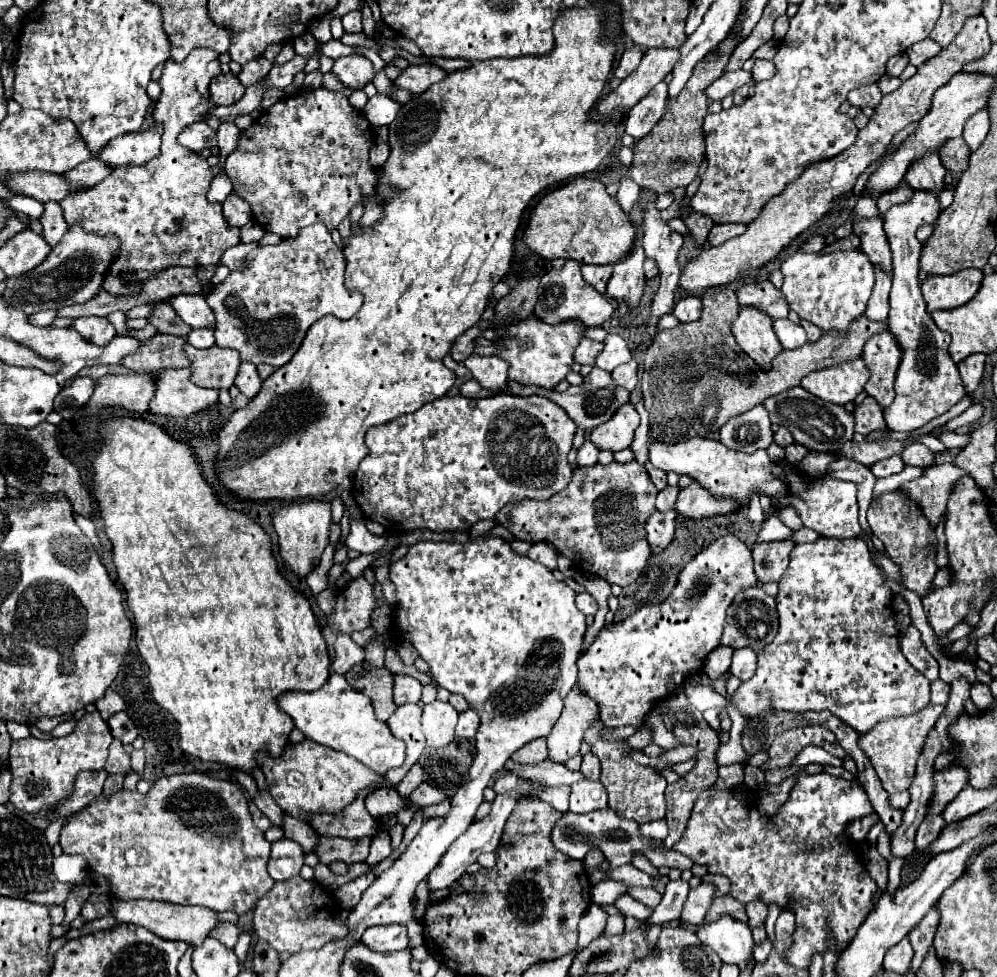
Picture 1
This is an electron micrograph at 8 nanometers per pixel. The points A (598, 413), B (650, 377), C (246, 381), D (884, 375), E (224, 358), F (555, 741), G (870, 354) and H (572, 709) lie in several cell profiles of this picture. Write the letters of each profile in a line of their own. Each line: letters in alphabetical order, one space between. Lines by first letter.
A
B
C
D G
E
F H

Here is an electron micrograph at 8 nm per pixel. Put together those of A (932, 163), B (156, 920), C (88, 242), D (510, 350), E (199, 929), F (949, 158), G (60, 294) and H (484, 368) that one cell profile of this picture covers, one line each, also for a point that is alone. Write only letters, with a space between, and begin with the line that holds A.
A
B E
C G
D
F
H

